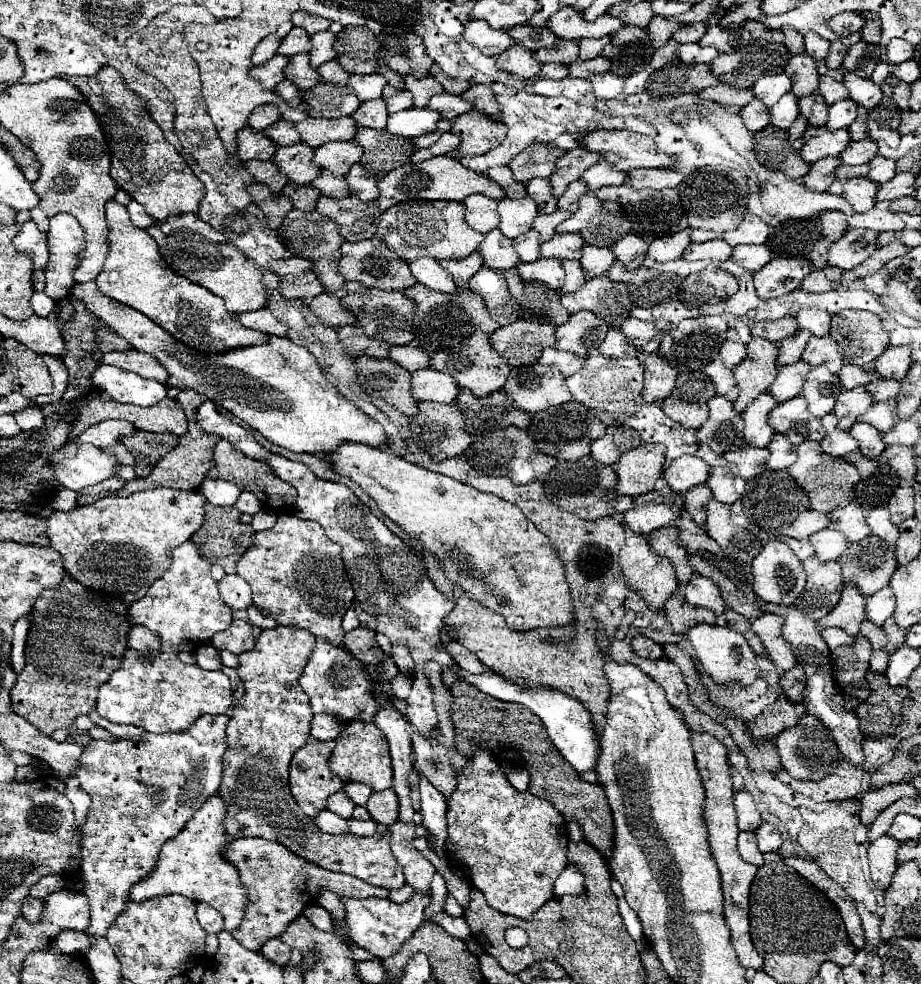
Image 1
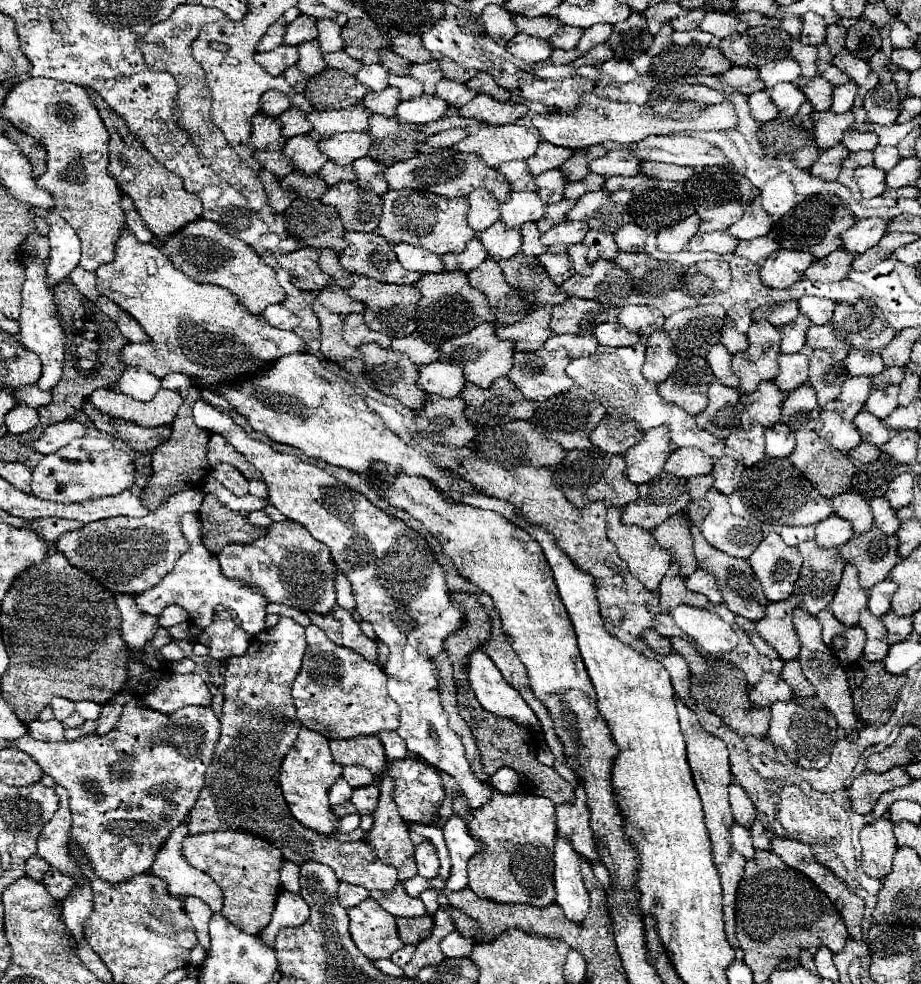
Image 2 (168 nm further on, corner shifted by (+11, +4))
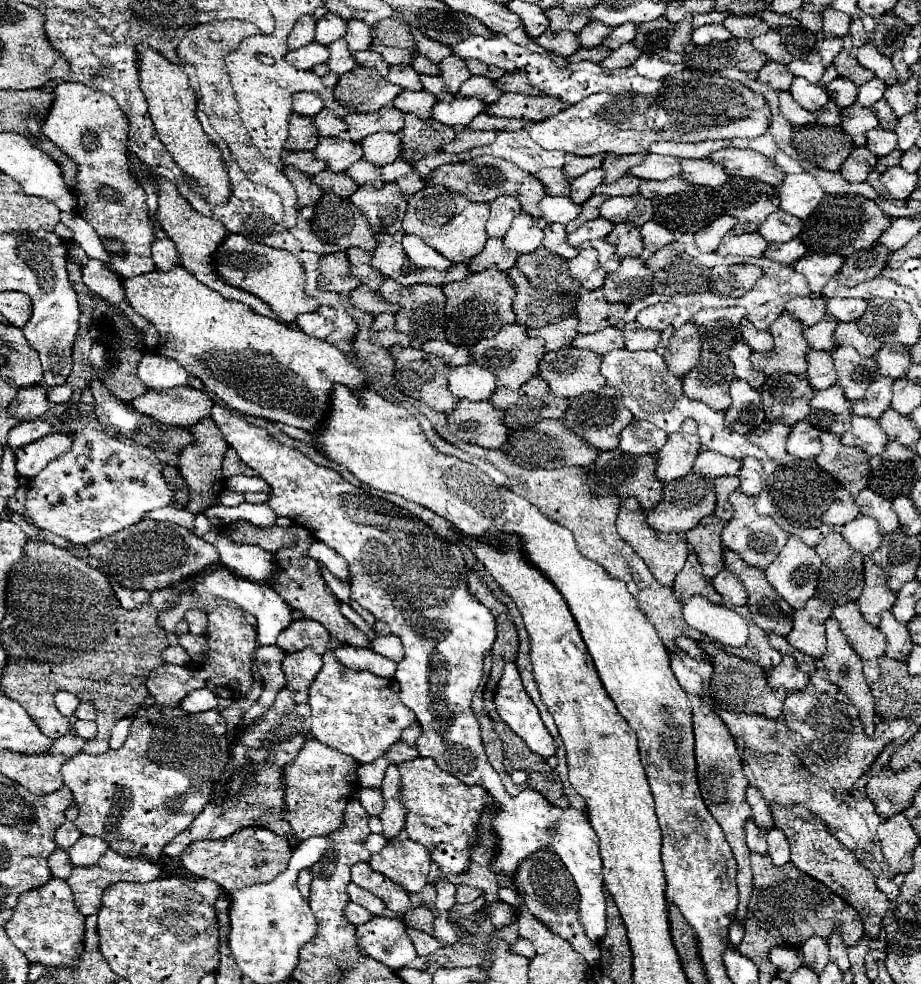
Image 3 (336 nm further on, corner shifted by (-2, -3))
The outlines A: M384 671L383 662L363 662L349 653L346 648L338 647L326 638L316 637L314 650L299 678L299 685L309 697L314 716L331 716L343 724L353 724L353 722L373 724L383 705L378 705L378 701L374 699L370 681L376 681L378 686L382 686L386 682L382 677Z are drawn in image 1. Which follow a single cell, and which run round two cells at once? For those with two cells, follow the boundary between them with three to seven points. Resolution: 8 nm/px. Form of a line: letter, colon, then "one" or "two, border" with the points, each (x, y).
A: one

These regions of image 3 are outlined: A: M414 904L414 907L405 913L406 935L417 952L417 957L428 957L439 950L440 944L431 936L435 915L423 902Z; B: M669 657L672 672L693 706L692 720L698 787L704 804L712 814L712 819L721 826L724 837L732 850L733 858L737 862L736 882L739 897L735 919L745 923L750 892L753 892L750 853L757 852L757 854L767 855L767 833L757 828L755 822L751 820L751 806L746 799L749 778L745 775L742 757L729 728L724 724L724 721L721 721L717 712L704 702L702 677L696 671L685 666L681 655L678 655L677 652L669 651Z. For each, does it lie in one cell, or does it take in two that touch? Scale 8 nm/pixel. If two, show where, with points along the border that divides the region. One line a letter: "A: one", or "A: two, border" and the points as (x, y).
A: two, border (405, 925), (407, 924), (430, 934)
B: two, border (750, 819), (743, 824), (743, 831), (747, 847), (751, 851)

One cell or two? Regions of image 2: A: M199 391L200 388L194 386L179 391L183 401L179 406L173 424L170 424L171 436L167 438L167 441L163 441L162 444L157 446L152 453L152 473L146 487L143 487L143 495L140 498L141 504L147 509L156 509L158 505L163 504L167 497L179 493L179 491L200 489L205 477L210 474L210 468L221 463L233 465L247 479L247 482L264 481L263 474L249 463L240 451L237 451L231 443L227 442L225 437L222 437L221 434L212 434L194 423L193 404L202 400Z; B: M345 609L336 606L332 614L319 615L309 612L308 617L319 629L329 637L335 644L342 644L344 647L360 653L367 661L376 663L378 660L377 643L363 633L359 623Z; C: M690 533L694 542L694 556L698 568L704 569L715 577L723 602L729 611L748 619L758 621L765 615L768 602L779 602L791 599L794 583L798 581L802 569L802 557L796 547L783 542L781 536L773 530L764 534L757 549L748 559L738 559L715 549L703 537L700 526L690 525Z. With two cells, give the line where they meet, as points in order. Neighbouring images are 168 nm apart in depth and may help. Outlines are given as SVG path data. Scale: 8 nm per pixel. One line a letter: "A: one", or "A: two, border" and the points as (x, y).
A: two, border (212, 434), (209, 437), (206, 450), (206, 459), (210, 467)
B: two, border (332, 614), (340, 625), (341, 642)
C: two, border (748, 559), (751, 570), (760, 583), (764, 597), (768, 601)

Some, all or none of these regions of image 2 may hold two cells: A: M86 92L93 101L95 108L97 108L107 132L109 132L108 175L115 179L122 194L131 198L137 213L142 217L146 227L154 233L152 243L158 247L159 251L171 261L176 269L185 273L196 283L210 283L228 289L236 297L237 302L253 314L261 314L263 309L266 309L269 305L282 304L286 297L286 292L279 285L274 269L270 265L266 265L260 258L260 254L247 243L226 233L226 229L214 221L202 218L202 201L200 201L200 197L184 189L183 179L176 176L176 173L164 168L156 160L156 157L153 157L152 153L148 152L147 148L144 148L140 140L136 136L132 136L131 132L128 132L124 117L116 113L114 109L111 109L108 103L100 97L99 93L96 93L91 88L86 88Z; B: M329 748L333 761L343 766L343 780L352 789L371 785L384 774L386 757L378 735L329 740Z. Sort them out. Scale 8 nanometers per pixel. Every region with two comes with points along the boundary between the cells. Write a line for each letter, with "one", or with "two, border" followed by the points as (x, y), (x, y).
A: two, border (201, 218), (186, 222), (166, 239), (154, 238)
B: two, border (343, 767), (349, 764), (359, 764), (364, 766), (376, 779)

